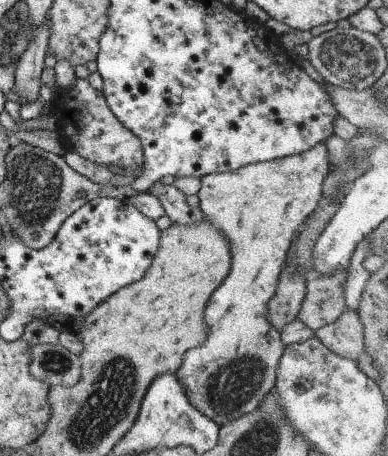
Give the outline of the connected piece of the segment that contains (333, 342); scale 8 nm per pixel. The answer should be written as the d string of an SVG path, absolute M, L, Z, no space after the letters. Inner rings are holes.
M347 308L336 322L315 331L315 336L328 350L342 358L356 361L365 352L362 322L358 311L352 308Z

